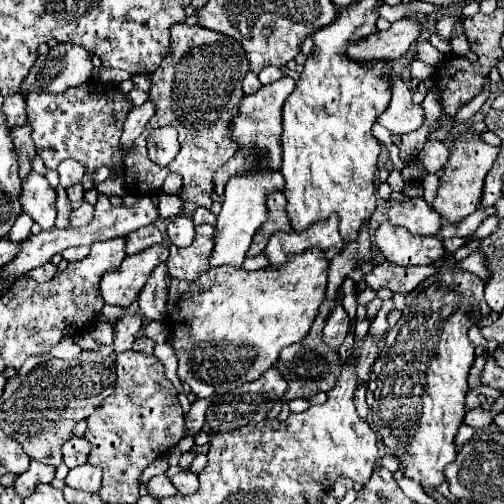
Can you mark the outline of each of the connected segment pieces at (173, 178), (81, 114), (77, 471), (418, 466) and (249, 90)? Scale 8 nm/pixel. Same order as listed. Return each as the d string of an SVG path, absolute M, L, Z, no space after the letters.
M170 173L170 175L166 177L164 185L162 185L162 191L168 193L168 195L176 195L176 193L180 191L180 187L182 187L182 179L180 179L176 173Z
M88 79L78 87L68 87L64 93L28 93L28 125L32 127L32 141L36 153L48 169L56 169L64 159L76 159L88 171L106 165L110 171L122 171L126 151L120 147L122 125L132 111L130 97L120 91L116 83L100 83Z
M86 463L86 465L70 469L70 473L66 477L66 485L72 489L88 491L88 493L98 493L100 479L102 479L102 469Z
M448 255L448 257L446 257L446 263L444 263L442 267L438 267L438 273L436 273L436 275L428 277L420 287L416 287L412 293L406 295L406 307L404 307L404 311L402 311L402 317L400 317L400 321L396 323L396 327L388 329L386 339L384 339L384 345L382 345L382 351L380 351L380 357L378 357L378 361L374 363L374 369L372 369L372 373L376 375L376 381L378 381L378 387L376 387L376 391L374 391L374 399L376 399L376 401L374 401L374 405L372 405L372 425L374 425L376 431L380 433L382 441L384 441L386 447L388 447L388 451L394 453L394 455L400 459L400 469L404 471L404 477L410 477L410 479L418 481L418 483L424 487L426 493L432 493L442 481L446 481L446 477L444 477L444 467L456 459L454 437L456 437L456 433L458 433L458 429L460 429L460 425L462 425L462 421L464 421L464 415L466 415L466 413L464 413L464 399L466 399L466 391L468 391L466 379L468 379L468 371L470 371L470 367L472 367L472 363L474 363L474 345L472 345L472 341L468 339L468 329L470 329L472 325L476 325L478 321L482 321L484 317L488 317L488 313L490 313L490 309L488 309L488 305L486 305L486 301L484 301L484 281L480 281L480 277L476 277L474 273L468 273L468 271L464 271L464 269L454 267L454 263L456 263L456 261Z
M252 71L246 73L246 77L244 77L244 81L242 81L244 93L246 93L246 95L252 95L252 93L256 93L260 87L262 87L262 83L258 81L258 75L252 73Z

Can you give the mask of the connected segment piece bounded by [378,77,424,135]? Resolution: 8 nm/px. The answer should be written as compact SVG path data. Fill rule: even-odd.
M392 77L392 101L388 109L378 117L378 123L390 129L392 135L404 135L416 131L424 123L422 105L412 103L412 93L404 81Z

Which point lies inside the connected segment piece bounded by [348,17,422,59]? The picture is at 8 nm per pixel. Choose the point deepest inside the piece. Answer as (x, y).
(392, 44)

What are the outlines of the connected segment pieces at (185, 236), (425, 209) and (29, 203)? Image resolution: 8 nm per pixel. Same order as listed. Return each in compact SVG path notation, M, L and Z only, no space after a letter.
M178 215L174 219L170 219L166 233L170 237L170 243L176 247L188 247L194 241L194 223L190 217Z
M422 197L394 203L388 213L392 225L402 225L416 235L436 235L442 227L442 217Z
M30 173L22 181L22 193L20 193L22 209L42 227L52 229L56 219L56 191L48 185L44 175Z

